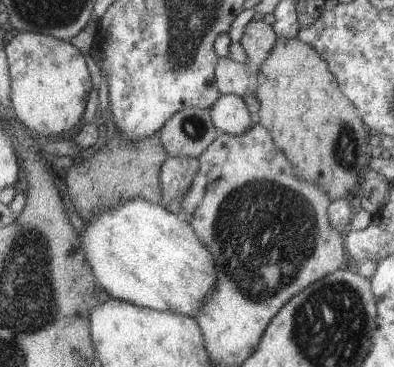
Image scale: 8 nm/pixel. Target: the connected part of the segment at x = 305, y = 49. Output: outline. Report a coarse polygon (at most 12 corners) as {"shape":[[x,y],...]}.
{"shape":[[278,38],[256,120],[301,180],[356,204],[371,133],[327,61]]}

